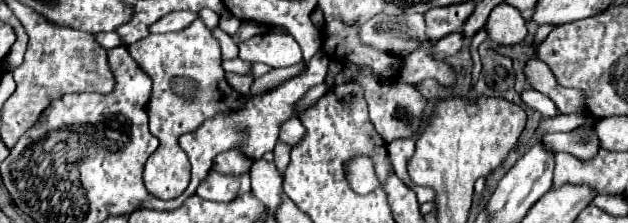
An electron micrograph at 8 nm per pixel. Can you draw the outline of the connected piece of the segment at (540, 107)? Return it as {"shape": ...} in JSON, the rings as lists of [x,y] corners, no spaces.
{"shape":[[[525,89],[521,94],[521,99],[528,107],[539,111],[544,117],[554,117],[558,112],[553,101],[535,89]]]}

